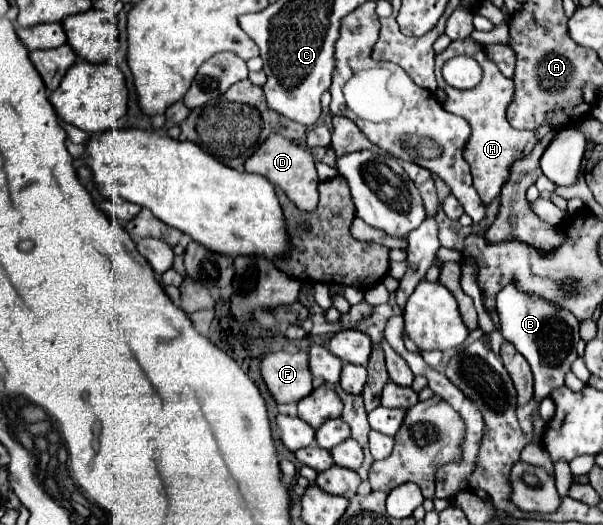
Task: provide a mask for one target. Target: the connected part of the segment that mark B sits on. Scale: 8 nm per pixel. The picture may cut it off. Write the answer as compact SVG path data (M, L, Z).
M508 284L498 292L496 312L500 316L502 336L516 346L516 350L528 360L534 372L534 396L544 398L554 388L560 388L564 384L564 374L574 362L576 342L580 340L576 316L552 304L550 300L532 296L528 292L520 292L514 284Z

